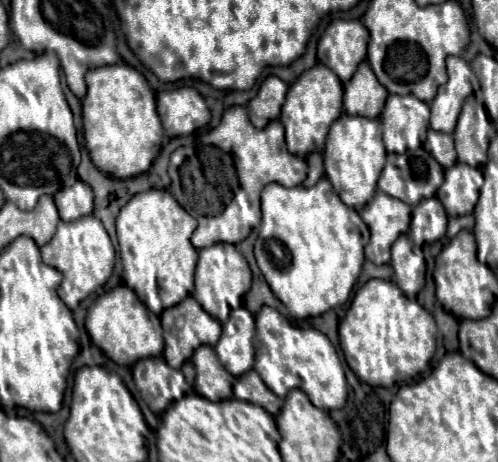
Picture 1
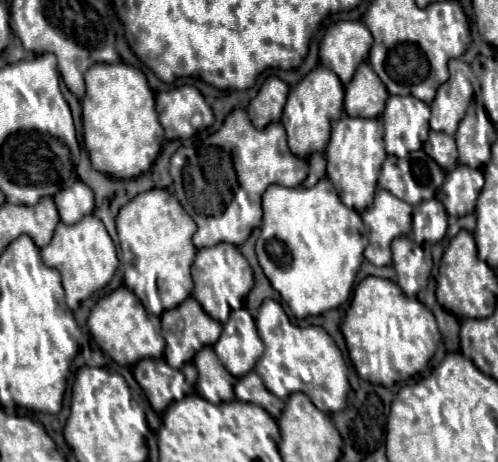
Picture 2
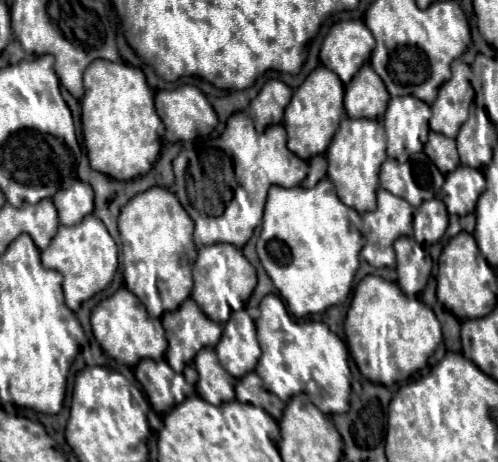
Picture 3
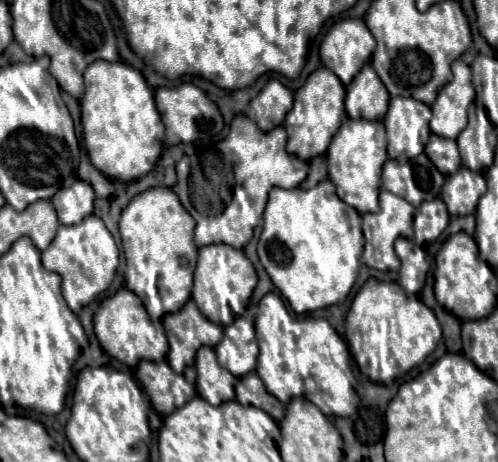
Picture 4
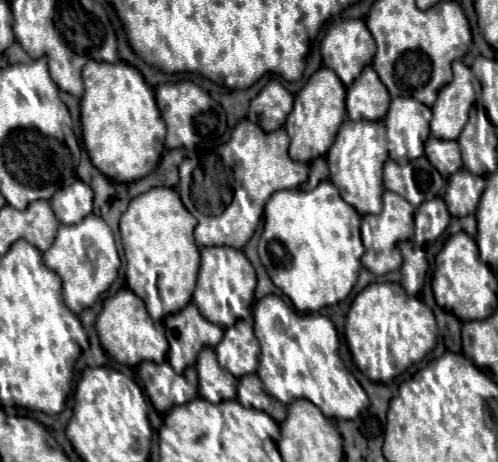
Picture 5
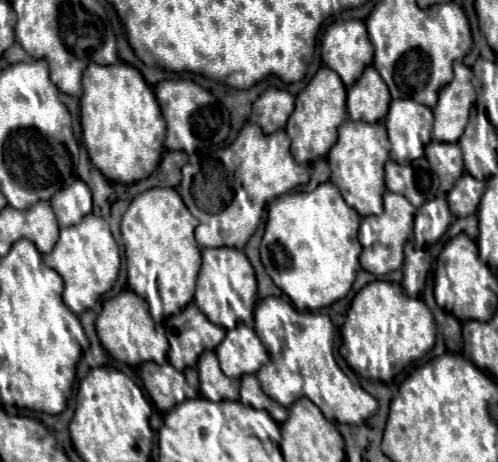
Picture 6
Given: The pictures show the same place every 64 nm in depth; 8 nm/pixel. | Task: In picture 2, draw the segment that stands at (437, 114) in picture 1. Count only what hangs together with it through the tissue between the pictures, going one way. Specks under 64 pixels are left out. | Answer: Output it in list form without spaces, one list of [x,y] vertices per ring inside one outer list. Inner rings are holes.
[[[460,58],[450,60],[448,68],[450,68],[450,80],[438,88],[438,94],[430,104],[432,108],[430,128],[454,136],[460,120],[468,110],[474,90],[470,84],[472,70],[464,60]]]

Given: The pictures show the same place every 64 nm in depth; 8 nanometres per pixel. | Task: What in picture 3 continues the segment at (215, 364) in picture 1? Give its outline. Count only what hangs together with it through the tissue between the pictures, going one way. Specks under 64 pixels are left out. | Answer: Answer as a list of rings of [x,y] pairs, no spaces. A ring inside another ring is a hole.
[[[202,348],[194,358],[194,366],[198,370],[196,390],[206,402],[220,406],[228,400],[234,400],[236,378],[220,366],[212,348]]]

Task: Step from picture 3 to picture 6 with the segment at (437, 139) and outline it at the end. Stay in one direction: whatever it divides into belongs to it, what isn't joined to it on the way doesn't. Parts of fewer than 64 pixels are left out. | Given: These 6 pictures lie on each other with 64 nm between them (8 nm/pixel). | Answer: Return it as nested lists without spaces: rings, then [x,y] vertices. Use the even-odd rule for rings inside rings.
[[[432,140],[426,146],[426,160],[430,162],[432,172],[440,178],[440,188],[444,192],[448,192],[454,182],[464,174],[462,152],[458,144],[444,144]]]

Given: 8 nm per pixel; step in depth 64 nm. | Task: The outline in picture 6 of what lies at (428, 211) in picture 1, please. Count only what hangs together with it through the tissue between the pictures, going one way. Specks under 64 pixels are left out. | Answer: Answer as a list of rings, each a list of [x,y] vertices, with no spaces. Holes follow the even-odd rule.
[[[436,196],[428,202],[424,202],[416,210],[414,218],[414,236],[416,236],[416,246],[424,248],[440,240],[440,236],[448,230],[452,222],[452,214],[448,210],[446,196]]]

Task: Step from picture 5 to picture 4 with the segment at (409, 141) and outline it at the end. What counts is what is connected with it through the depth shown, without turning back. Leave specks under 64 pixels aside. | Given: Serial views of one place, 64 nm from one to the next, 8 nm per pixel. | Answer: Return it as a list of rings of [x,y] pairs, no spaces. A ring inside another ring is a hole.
[[[396,96],[384,116],[388,134],[388,156],[394,160],[414,158],[422,154],[421,134],[430,134],[431,107],[414,98]]]

